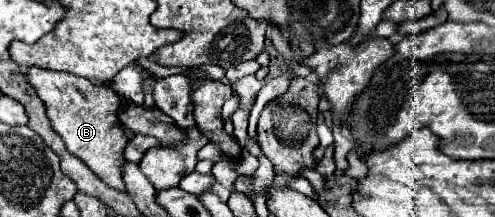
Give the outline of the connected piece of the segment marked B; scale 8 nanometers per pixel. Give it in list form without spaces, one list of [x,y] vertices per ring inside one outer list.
[[[29,68],[27,78],[47,108],[47,116],[55,132],[63,138],[67,150],[79,156],[109,188],[125,190],[123,184],[123,148],[127,136],[119,122],[119,96],[87,78],[67,72],[47,72],[43,68]]]

